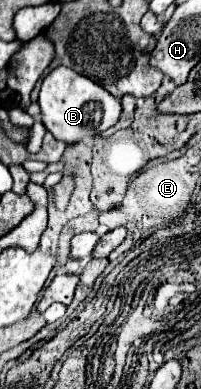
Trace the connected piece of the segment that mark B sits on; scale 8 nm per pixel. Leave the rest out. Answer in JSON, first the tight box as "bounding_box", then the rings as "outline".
{"bounding_box":[39,66,121,144],"outline":[[[59,66],[51,70],[41,84],[39,92],[39,106],[41,106],[41,122],[57,140],[65,144],[81,142],[83,138],[97,136],[99,132],[111,128],[121,116],[121,102],[119,98],[111,96],[99,84],[89,80],[87,76],[79,76],[75,70],[67,66]]]}

